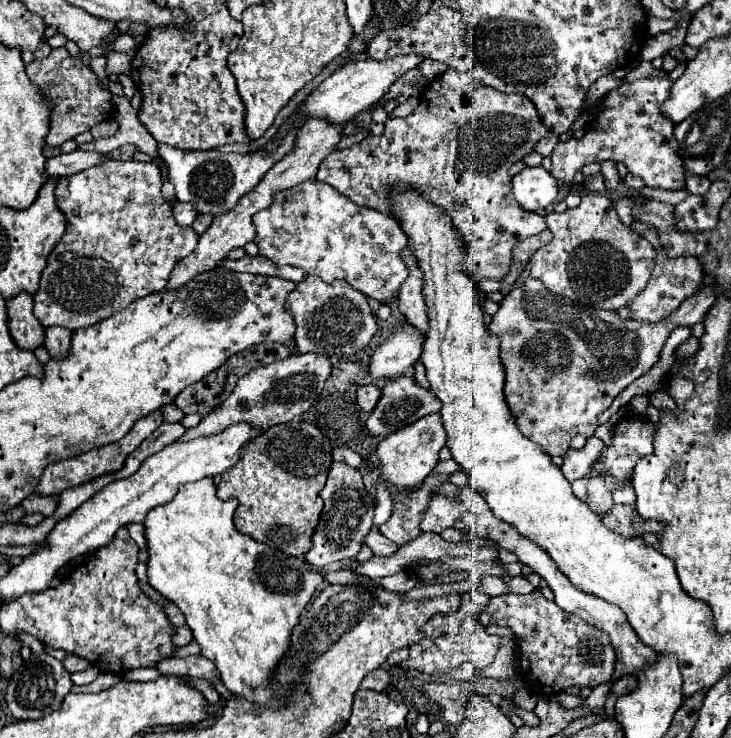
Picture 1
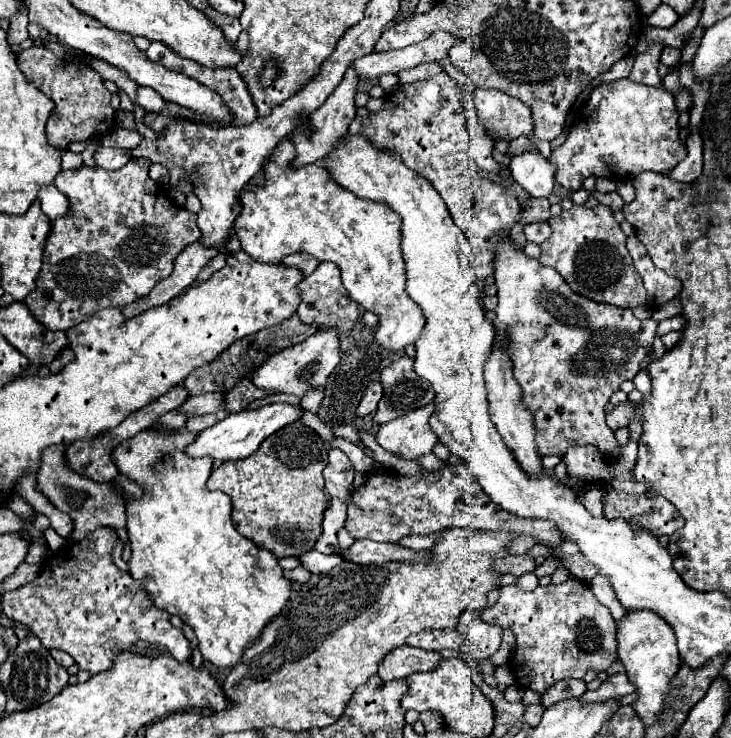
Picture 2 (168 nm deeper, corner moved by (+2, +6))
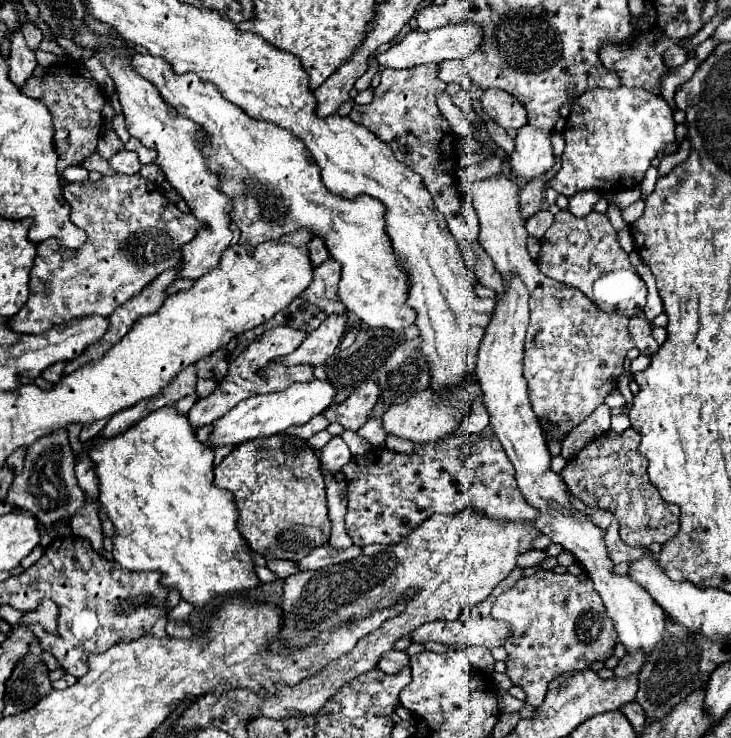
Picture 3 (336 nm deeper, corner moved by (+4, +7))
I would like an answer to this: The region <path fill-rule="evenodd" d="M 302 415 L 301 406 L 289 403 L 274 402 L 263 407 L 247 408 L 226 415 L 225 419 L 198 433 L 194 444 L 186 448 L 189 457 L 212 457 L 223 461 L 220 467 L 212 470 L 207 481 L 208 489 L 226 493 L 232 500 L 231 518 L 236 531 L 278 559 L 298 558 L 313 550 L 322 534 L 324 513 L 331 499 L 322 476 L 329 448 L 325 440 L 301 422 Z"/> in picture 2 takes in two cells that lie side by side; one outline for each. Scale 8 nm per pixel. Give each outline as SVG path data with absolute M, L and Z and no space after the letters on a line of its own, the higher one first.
M267 403L263 407L247 408L239 413L226 415L225 419L218 421L209 429L198 433L195 437L194 444L186 448L186 454L189 457L212 457L212 459L223 462L236 461L244 459L255 453L259 446L263 444L267 437L301 420L303 409L301 406L289 405L289 403Z
M301 420L295 421L276 431L271 437L267 437L251 456L223 462L220 467L212 470L207 487L210 490L222 491L230 497L233 508L232 522L236 531L243 537L252 539L258 547L266 549L278 559L298 558L307 551L313 550L323 531L324 513L331 499L322 476L327 464L328 450L325 440L322 440L314 430Z

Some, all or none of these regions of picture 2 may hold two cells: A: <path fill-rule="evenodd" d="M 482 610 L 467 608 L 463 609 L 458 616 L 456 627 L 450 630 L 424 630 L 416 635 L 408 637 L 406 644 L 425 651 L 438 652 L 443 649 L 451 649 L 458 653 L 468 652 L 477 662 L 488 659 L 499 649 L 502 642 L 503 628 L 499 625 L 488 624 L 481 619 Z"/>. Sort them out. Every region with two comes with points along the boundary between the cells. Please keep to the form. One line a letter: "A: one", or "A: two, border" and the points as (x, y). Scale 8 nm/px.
A: one

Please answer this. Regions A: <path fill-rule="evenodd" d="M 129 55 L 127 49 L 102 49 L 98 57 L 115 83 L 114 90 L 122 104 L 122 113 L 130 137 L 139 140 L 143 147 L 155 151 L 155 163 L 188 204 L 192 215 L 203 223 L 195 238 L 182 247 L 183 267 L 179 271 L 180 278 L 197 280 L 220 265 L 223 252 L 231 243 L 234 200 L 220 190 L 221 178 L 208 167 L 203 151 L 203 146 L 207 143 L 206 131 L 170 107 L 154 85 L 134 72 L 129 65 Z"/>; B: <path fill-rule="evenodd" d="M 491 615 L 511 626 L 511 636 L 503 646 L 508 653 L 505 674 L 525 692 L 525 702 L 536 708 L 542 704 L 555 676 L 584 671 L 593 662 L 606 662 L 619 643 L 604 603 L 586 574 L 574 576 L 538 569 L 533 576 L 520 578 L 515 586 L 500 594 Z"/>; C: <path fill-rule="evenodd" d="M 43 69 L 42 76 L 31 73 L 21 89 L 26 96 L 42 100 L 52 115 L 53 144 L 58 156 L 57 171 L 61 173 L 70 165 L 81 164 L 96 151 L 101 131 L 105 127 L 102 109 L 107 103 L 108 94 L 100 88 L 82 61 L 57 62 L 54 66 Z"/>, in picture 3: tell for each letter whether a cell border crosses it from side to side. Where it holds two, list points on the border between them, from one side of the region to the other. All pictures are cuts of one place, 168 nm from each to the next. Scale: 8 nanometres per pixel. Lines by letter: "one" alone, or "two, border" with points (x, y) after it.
A: one
B: one
C: one

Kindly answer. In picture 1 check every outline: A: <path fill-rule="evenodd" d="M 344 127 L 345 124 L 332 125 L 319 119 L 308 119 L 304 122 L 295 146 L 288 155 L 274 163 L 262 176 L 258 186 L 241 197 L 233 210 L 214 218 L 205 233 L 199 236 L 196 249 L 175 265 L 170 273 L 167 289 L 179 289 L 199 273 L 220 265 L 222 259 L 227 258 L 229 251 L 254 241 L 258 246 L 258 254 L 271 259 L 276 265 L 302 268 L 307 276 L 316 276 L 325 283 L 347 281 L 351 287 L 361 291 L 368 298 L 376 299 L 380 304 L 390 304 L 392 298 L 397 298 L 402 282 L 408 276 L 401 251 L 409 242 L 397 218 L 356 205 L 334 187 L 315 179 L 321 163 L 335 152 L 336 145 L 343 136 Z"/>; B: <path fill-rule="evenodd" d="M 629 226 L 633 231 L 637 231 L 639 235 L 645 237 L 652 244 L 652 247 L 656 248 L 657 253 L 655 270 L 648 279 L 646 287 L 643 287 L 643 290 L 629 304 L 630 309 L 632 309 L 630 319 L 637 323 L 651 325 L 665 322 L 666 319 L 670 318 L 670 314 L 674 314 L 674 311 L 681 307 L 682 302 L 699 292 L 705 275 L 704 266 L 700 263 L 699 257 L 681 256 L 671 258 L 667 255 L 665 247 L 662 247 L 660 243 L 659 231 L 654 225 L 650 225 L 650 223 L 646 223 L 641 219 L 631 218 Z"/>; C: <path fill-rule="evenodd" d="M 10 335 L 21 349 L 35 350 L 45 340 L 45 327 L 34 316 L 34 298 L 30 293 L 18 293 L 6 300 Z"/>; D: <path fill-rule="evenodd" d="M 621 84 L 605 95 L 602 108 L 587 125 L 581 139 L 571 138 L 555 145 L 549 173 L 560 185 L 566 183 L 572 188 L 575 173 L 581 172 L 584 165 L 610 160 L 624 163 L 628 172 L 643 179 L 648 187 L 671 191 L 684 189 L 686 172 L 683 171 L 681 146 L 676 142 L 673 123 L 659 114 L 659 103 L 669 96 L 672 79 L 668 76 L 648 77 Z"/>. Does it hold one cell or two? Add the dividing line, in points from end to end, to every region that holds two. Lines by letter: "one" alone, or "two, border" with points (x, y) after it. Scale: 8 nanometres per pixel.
A: two, border (314, 178), (280, 191), (266, 208), (260, 210), (252, 218), (255, 227), (253, 240)
B: one
C: one
D: one

